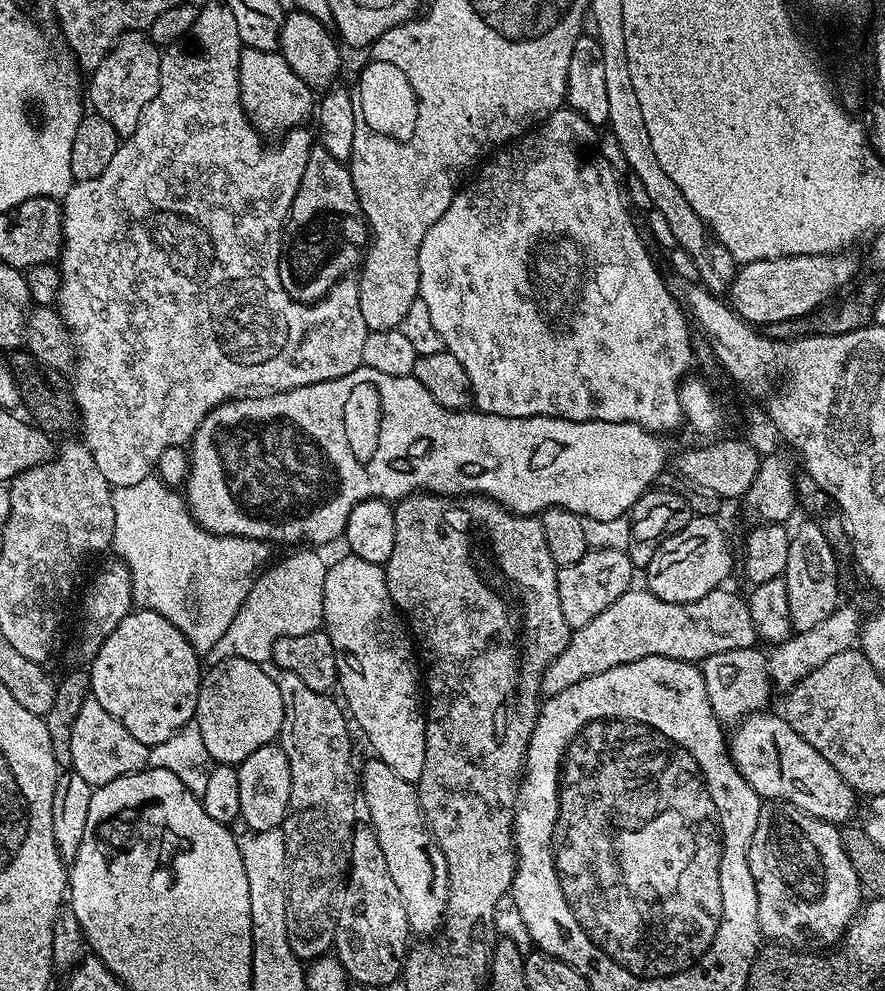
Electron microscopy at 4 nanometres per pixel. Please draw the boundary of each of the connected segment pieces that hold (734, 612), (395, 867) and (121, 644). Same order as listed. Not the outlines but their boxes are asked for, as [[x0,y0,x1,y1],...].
[[540,586,758,697],[358,758,448,938],[90,608,202,746]]

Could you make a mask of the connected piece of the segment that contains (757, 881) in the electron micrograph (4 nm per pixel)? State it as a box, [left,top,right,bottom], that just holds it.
[748,800,862,946]

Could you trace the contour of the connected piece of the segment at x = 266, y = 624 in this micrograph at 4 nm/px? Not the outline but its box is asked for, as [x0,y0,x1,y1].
[204,548,328,666]

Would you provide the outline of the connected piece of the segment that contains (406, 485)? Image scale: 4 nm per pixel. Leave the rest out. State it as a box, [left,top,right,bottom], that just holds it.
[186,366,665,546]

